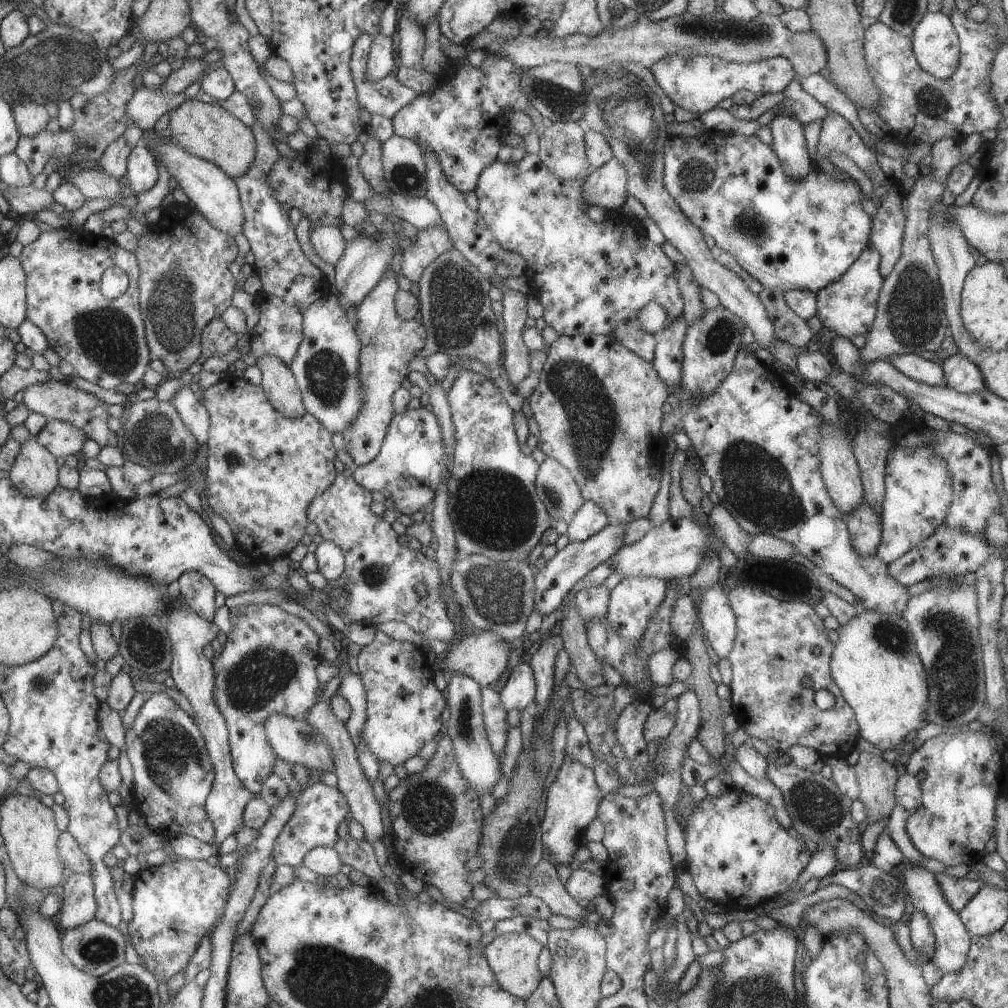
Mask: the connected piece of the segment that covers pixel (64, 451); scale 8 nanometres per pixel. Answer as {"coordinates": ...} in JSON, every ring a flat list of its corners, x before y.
{"coordinates":[[49,420,36,438,55,457,63,458,81,452,84,441,88,439,76,425,57,420]]}

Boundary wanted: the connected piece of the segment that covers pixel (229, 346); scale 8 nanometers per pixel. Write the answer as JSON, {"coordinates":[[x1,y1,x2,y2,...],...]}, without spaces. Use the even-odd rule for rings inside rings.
{"coordinates":[[221,317,213,318,201,332,201,353,209,359,226,356,236,349,238,335,233,333]]}

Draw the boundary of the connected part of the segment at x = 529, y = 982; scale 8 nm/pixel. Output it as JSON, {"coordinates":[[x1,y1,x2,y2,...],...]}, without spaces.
{"coordinates":[[506,933,498,935,490,942,485,950,485,957,495,974,496,980,505,990,524,999,530,998,531,994,540,986,543,976,538,963,540,951,545,946,538,939,532,938,526,933]]}

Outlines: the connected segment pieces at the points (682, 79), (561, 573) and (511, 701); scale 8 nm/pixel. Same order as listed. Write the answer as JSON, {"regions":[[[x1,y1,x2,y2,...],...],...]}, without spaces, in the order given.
{"regions":[[[668,55,649,66,649,69,675,106,695,115,714,109,718,102,732,97,738,90,750,90,757,97,782,92,797,77,792,63,784,57,772,57,753,63,737,63,710,55]],[[608,524,600,532,586,540,570,541,564,549,557,552,552,560,547,561,544,568,535,576,534,611,541,612,545,616,553,613,556,609,560,609,574,584,602,562,608,562,615,552,624,545,622,538,624,538,626,526,627,524]],[[519,662,513,667,508,682,499,695,504,708,509,712,514,708,520,711,534,703,536,693,537,684,532,665]]]}

